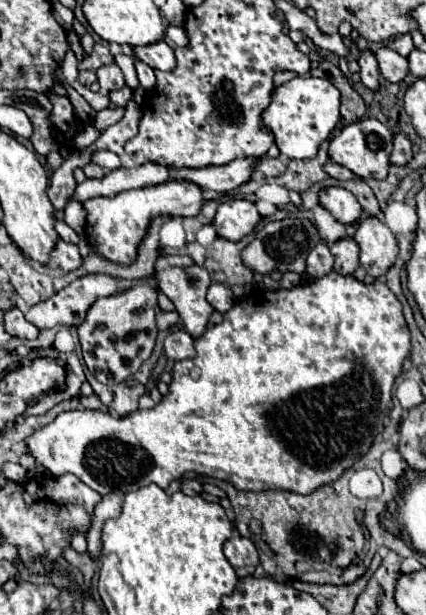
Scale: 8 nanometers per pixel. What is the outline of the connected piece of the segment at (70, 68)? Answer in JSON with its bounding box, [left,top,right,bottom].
[62,51,78,81]

